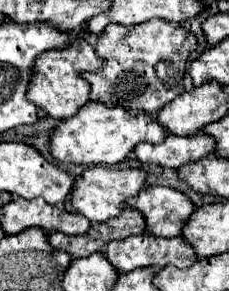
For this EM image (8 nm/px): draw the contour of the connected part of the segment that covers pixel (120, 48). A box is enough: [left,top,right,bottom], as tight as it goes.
[83,20,197,114]

